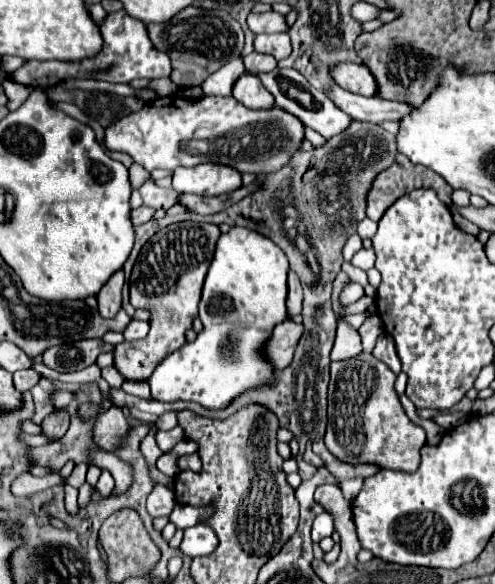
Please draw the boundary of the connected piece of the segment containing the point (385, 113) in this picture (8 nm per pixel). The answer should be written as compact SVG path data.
M337 84L331 88L329 96L351 118L363 120L363 122L373 122L373 124L381 124L385 120L401 120L403 116L407 116L415 110L413 104L393 102L393 100L385 100L385 98L359 96L359 94L339 88Z

